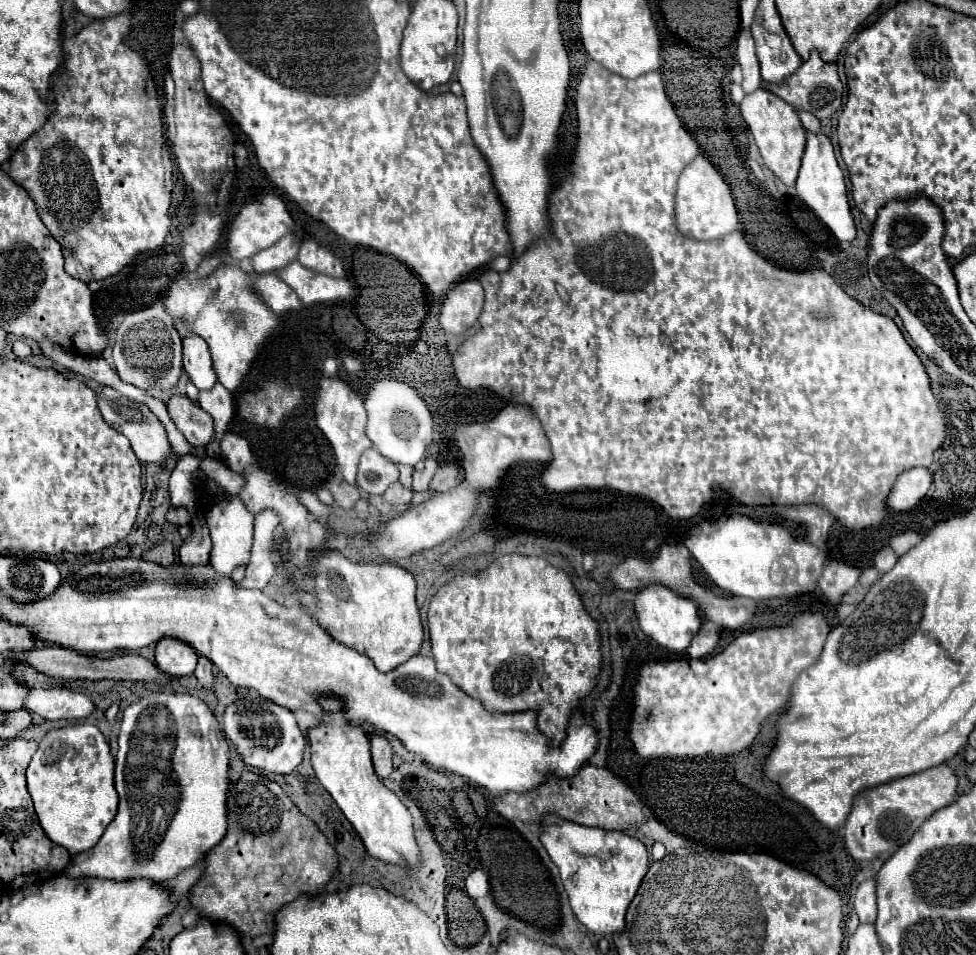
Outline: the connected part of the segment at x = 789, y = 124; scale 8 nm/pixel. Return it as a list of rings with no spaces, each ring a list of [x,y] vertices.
[[[757,89],[755,93],[747,95],[739,107],[741,107],[741,115],[743,115],[749,131],[755,137],[763,163],[775,173],[775,177],[779,177],[783,181],[783,185],[787,185],[787,187],[795,185],[801,157],[805,151],[805,143],[807,143],[807,139],[805,139],[807,133],[799,121],[797,111],[793,107],[789,107],[789,103],[785,103],[781,97],[765,91],[765,89]]]

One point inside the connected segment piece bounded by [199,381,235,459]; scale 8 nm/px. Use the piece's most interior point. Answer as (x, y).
(217, 402)

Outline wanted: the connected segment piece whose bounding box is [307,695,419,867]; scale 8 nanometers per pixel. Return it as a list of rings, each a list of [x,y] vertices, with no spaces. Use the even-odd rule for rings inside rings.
[[[321,695],[319,703],[325,715],[315,727],[307,729],[307,737],[311,743],[311,765],[317,779],[329,791],[349,823],[355,827],[369,855],[387,863],[415,867],[419,863],[419,847],[413,835],[411,813],[407,811],[407,807],[403,807],[399,797],[389,791],[375,775],[367,733],[363,731],[363,727],[351,725],[349,719],[341,715],[343,703],[341,699],[337,699],[337,695]]]

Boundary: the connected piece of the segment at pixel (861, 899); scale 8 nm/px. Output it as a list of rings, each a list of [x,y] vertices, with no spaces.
[[[875,877],[863,881],[859,887],[857,887],[857,893],[855,893],[855,911],[859,915],[859,921],[861,923],[875,923],[875,917],[877,917],[877,885],[875,885]]]

